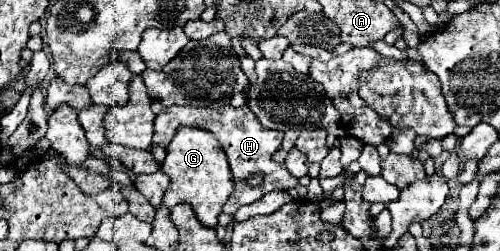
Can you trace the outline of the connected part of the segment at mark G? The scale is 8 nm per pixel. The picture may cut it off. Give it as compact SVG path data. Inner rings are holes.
M181 127L167 147L167 157L165 157L161 169L171 179L163 205L167 209L173 209L179 203L187 203L193 207L197 219L205 227L215 229L219 225L217 217L221 215L223 205L227 203L227 199L233 193L233 175L231 175L227 157L223 153L223 147L215 139L215 135L207 133L203 129Z

